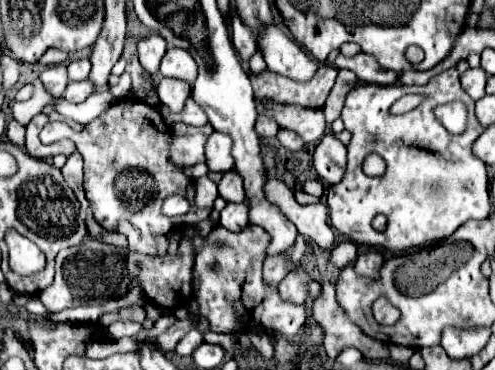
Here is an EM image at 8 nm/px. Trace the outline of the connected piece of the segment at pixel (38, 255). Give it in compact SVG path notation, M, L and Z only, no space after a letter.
M15 230L6 232L5 240L9 246L9 264L15 272L33 274L45 266L43 252L31 240L25 240Z

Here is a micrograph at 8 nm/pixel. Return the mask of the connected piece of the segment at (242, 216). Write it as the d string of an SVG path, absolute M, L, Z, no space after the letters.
M245 202L227 204L221 210L221 222L219 224L231 232L241 232L243 228L247 228L247 212L249 212L249 206Z

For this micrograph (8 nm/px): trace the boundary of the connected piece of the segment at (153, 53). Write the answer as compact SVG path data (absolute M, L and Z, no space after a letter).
M151 34L143 40L139 40L139 62L141 62L141 66L149 74L157 74L159 62L161 62L165 50L167 50L165 40L159 34Z

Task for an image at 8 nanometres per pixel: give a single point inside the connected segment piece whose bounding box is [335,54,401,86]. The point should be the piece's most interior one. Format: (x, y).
(367, 69)

